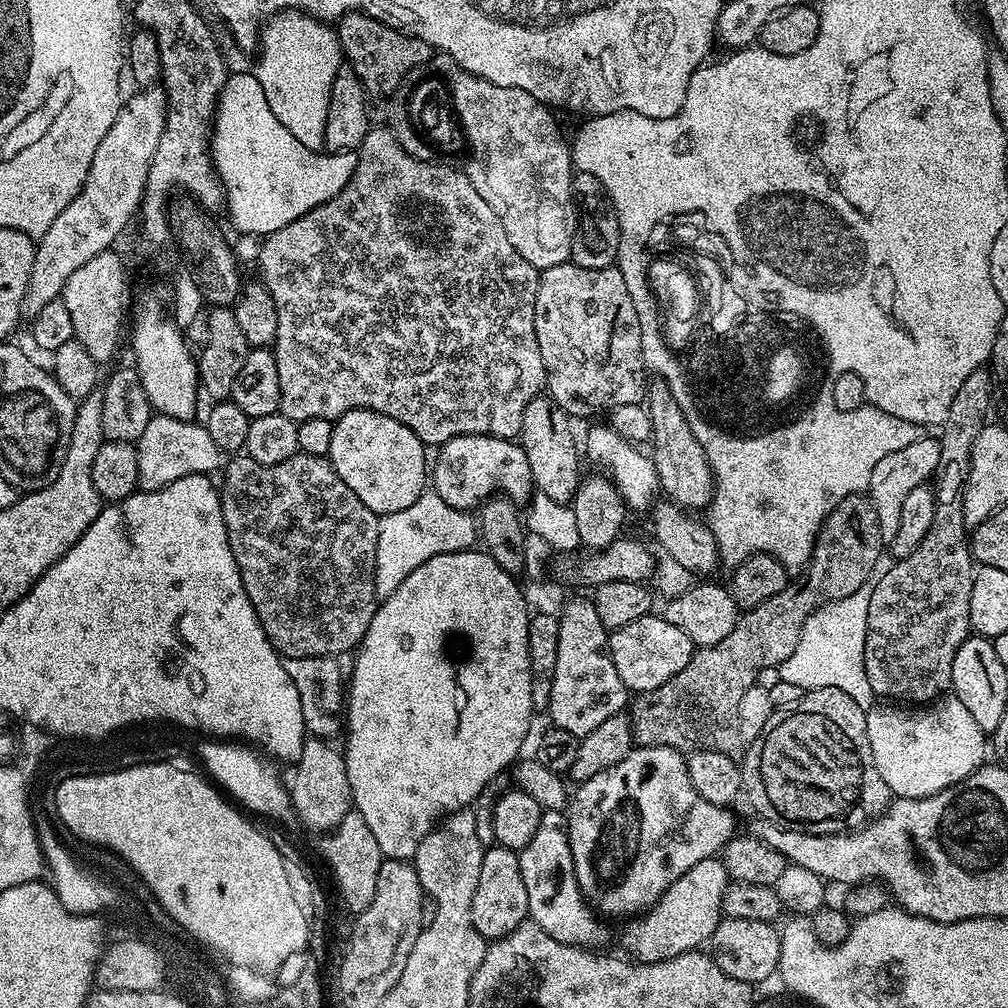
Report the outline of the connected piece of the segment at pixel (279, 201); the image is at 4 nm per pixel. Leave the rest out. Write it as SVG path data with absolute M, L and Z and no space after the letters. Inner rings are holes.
M248 70L248 72L233 71L229 75L228 81L224 83L224 88L220 92L220 100L216 103L216 118L212 121L210 147L212 149L212 165L216 167L216 173L220 176L220 181L224 183L226 209L228 208L228 216L232 219L233 226L237 228L235 231L240 234L248 233L259 238L282 230L282 226L302 218L302 214L322 206L322 202L330 202L330 198L334 198L340 193L346 186L346 182L350 182L350 178L356 169L356 152L320 151L310 146L302 146L302 142L298 142L298 138L294 138L294 134L290 134L290 130L286 130L286 126L282 126L282 122L278 122L278 118L274 118L274 110L270 110L270 102L266 102L266 93L262 90L262 82L256 77L255 71L252 70Z

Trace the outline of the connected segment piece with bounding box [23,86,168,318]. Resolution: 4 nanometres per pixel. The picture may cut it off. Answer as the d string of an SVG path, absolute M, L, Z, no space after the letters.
M160 86L141 88L133 93L129 100L127 97L121 103L118 118L114 118L114 126L106 130L106 138L98 142L98 150L94 150L94 162L90 162L82 190L72 199L70 206L54 218L50 230L39 237L24 299L25 317L37 316L48 303L61 299L70 274L90 262L94 254L109 251L115 245L112 243L123 234L124 227L131 220L133 223L137 215L152 155L158 146L158 138L162 138L168 99Z

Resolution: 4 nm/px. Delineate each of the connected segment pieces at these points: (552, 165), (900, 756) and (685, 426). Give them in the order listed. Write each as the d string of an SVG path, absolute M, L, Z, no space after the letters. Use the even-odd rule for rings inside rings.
M451 62L445 65L442 76L452 94L456 116L464 127L467 151L472 151L466 171L474 190L478 190L478 194L486 198L486 206L490 206L490 210L498 214L510 246L526 262L537 268L537 271L567 263L571 259L576 233L576 206L572 198L574 165L569 141L560 137L549 105L541 104L539 100L526 94L526 90L494 86L489 80L470 74L462 66Z
M945 695L927 706L893 706L888 702L881 705L881 708L873 706L867 709L868 737L870 750L874 754L874 766L878 766L878 774L882 774L882 782L886 782L893 797L917 800L938 794L943 788L955 788L985 763L986 734L956 695Z
M656 378L646 388L646 407L652 420L650 455L652 465L656 468L658 488L663 495L665 492L668 495L665 497L671 503L677 504L681 510L696 510L692 508L704 510L712 501L714 487L712 467L706 458L706 452L702 450L702 446L694 438L694 432L690 430L690 422L682 406L678 406L678 402L670 394L668 385L667 379Z

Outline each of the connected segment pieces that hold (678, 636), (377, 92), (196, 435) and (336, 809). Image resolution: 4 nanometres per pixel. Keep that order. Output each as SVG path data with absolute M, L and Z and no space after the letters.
M649 614L638 618L638 622L611 629L608 637L608 653L612 655L614 670L618 670L618 678L622 678L632 694L649 692L662 686L662 682L670 682L670 678L690 662L693 651L690 638L686 638L678 626L670 626L660 614Z
M347 12L340 17L334 31L340 40L340 50L347 67L354 70L364 91L372 98L391 97L408 71L427 65L428 59L434 56L434 49L417 36L405 35L399 28L392 28L381 20L364 15L363 12Z
M162 414L152 416L134 447L138 454L136 487L141 492L162 490L178 482L178 478L219 473L226 460L225 453L216 447L209 432L201 423L170 418Z
M308 738L302 746L302 754L295 760L290 780L292 806L299 823L313 828L319 834L327 834L338 826L348 812L353 811L350 778L346 778L343 755L331 748L327 739Z

